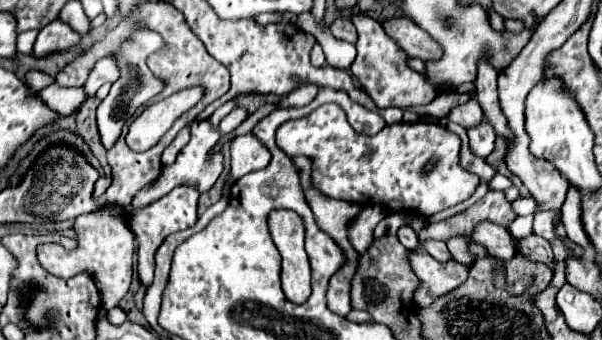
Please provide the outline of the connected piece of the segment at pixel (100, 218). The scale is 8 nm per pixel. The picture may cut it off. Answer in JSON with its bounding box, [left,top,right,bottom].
[37,204,135,308]

